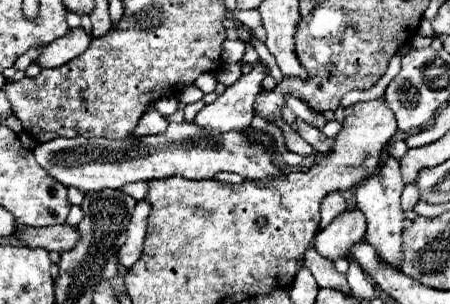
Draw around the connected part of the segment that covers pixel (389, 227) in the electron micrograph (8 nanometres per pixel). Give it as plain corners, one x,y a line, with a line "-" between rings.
387,158
379,172
365,178
361,184
355,186
357,188
357,208
365,214
367,218
367,242
371,246
377,248
379,256
393,264
393,266
399,266
399,260
403,256
401,252
401,230
403,230
403,210
401,210
401,192
405,188
403,184
403,178
401,178
401,168
399,168
399,160
397,158

